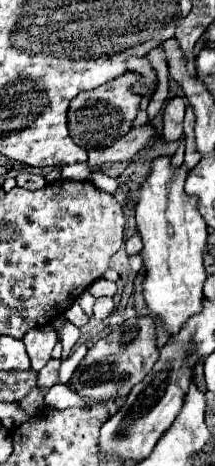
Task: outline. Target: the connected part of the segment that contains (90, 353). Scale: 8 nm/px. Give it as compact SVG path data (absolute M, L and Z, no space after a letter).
M131 317L115 331L97 339L87 349L79 367L73 371L67 385L79 385L75 391L89 401L111 401L125 397L133 385L137 385L157 361L159 351L155 347L155 321L153 317Z

